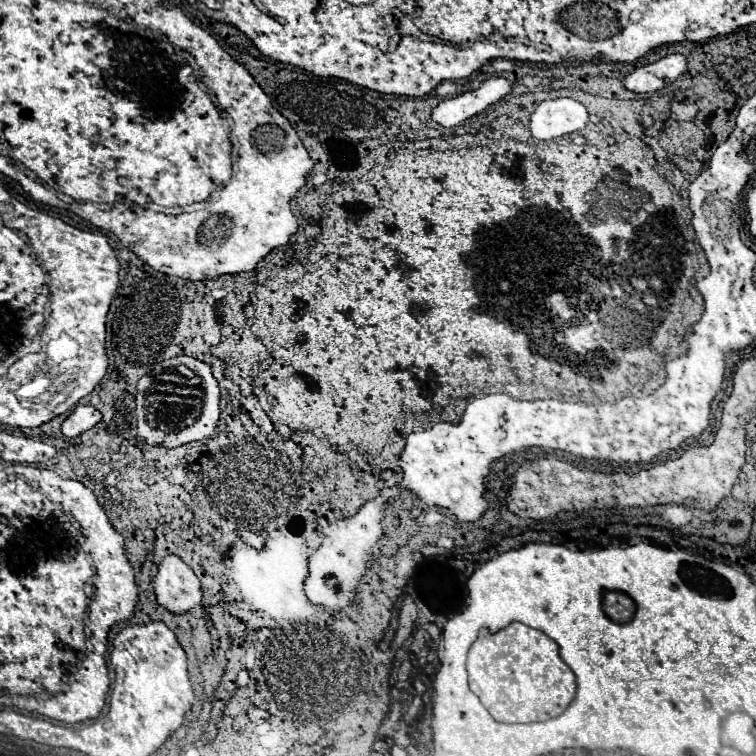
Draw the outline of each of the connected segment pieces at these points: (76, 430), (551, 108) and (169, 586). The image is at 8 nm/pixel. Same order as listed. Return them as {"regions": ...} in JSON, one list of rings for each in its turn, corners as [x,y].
{"regions":[[[[76,406],[74,412],[64,420],[62,434],[64,438],[76,438],[86,430],[94,428],[102,420],[102,414],[94,406]]],[[[570,98],[544,100],[532,112],[530,132],[538,140],[556,140],[570,132],[582,130],[588,122],[586,108]]],[[[168,554],[158,564],[154,592],[156,600],[170,612],[188,612],[202,600],[200,580],[176,554]]]]}

